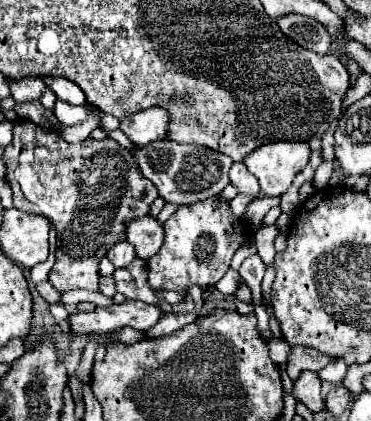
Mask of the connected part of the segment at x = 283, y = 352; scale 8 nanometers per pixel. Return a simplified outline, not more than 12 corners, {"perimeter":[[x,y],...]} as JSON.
{"perimeter":[[271,338],[269,358],[283,360],[289,356],[289,346],[283,338]]}

